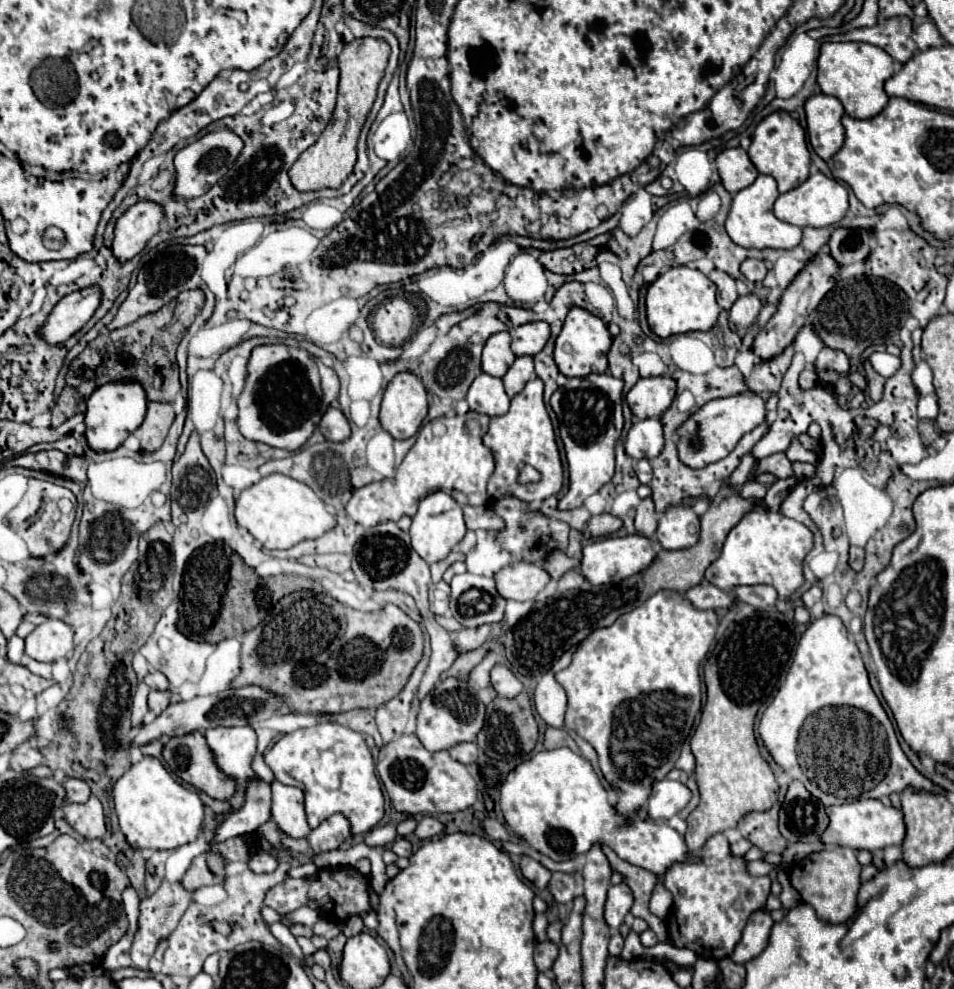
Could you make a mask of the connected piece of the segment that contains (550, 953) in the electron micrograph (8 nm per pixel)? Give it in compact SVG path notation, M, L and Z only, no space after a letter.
M544 941L544 943L538 943L536 945L534 961L536 961L538 971L548 971L552 967L552 963L554 963L556 957L558 957L558 945L556 943Z

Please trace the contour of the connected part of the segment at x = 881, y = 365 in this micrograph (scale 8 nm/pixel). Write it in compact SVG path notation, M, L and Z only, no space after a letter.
M872 353L870 355L870 365L882 375L882 377L892 377L896 369L900 367L900 359L890 355L890 353Z

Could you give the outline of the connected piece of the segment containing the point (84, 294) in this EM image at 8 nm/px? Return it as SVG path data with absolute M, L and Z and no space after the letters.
M98 287L74 291L56 303L42 329L38 329L38 335L48 345L60 345L78 329L82 329L82 325L94 315L98 305L100 305Z

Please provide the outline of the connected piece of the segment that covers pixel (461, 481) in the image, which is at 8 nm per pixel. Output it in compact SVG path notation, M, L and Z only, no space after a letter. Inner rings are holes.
M468 411L466 415L438 417L422 425L416 443L412 445L412 457L406 457L396 471L396 477L380 483L370 483L352 493L346 505L346 513L360 525L372 527L380 521L398 521L402 515L414 515L420 499L432 491L460 491L466 495L468 505L486 505L486 483L494 473L494 457L482 443L490 417L484 413ZM430 487L430 489L428 489Z

